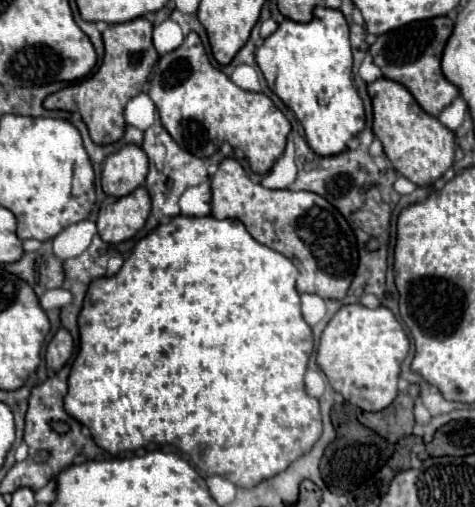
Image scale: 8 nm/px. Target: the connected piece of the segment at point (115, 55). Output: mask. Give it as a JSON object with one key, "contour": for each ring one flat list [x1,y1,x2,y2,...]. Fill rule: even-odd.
{"contour":[[138,17,134,21,120,23,120,25,110,25,102,33,106,55,100,69,92,77,48,95,44,99,44,107,62,109,62,111,78,111,84,123,88,125,88,131,94,143,98,145,116,143,124,135,126,103,132,97,142,93,142,87,148,81,148,75,152,71,152,65,158,61,158,53,152,45,152,29,154,25,146,17]]}

